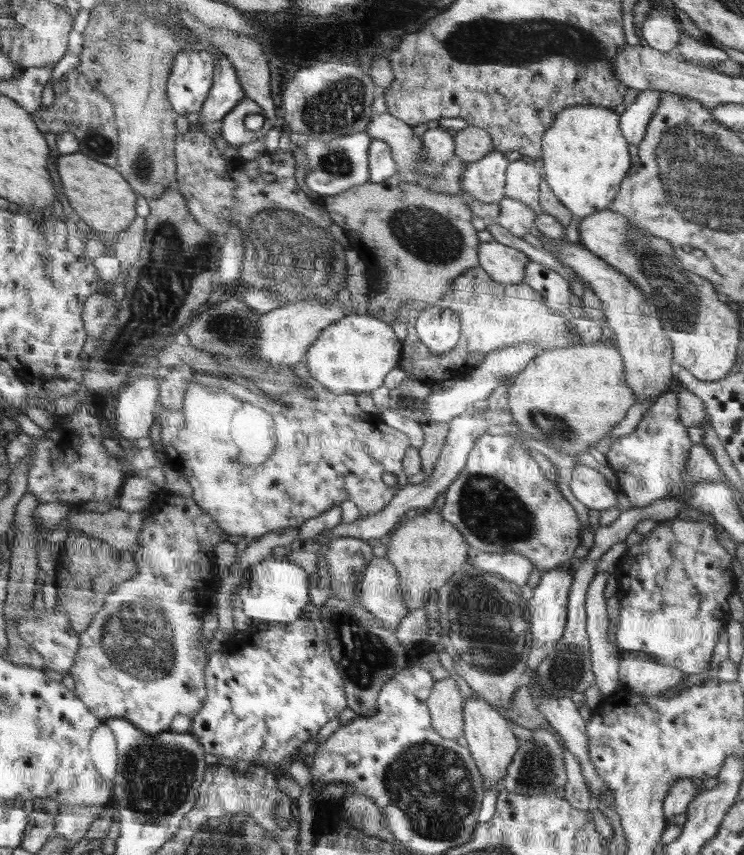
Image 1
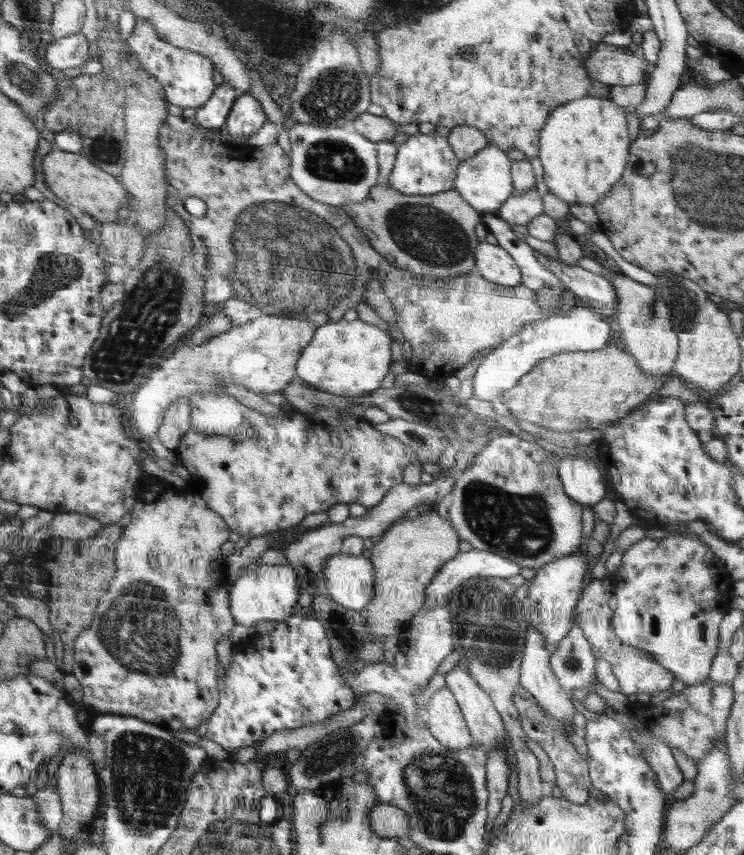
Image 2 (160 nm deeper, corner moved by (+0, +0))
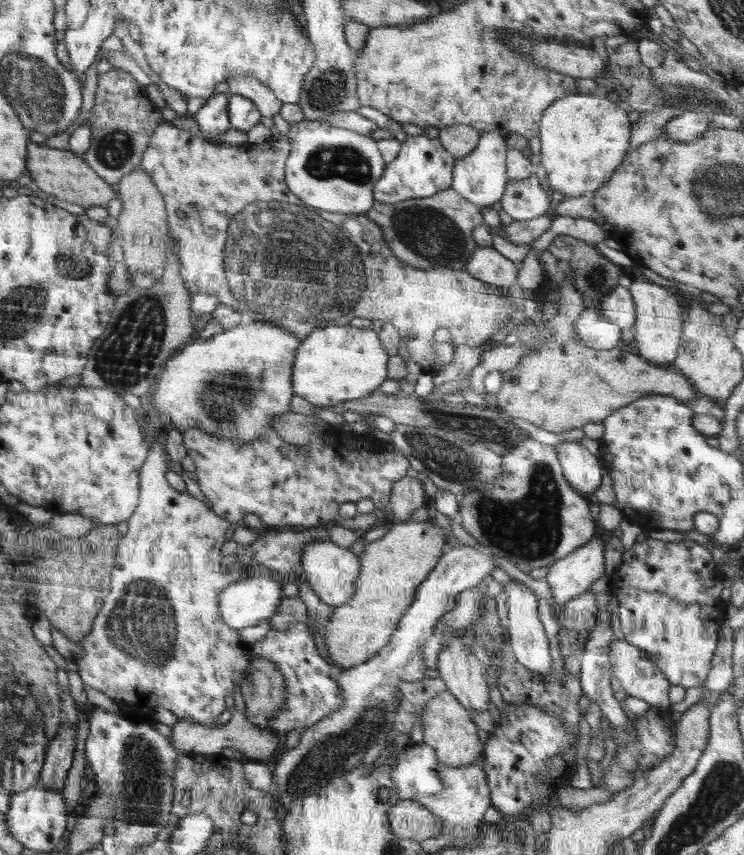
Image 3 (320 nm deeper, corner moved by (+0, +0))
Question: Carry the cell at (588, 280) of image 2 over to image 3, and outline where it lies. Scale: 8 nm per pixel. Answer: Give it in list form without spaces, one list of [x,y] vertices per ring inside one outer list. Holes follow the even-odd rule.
[[[616,286],[612,293],[605,294],[605,298],[600,301],[598,312],[621,329],[634,327],[636,310],[634,310],[635,305],[632,299],[628,289]]]

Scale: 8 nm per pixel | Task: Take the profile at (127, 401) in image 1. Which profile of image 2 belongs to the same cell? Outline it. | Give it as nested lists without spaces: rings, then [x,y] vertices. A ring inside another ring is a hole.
[[[263,315],[202,345],[187,342],[163,359],[138,391],[133,392],[129,413],[132,428],[136,428],[142,438],[148,439],[164,424],[170,405],[180,398],[191,400],[195,394],[226,393],[222,383],[240,384],[261,397],[281,393],[296,377],[297,362],[313,340],[317,325],[306,318]]]

